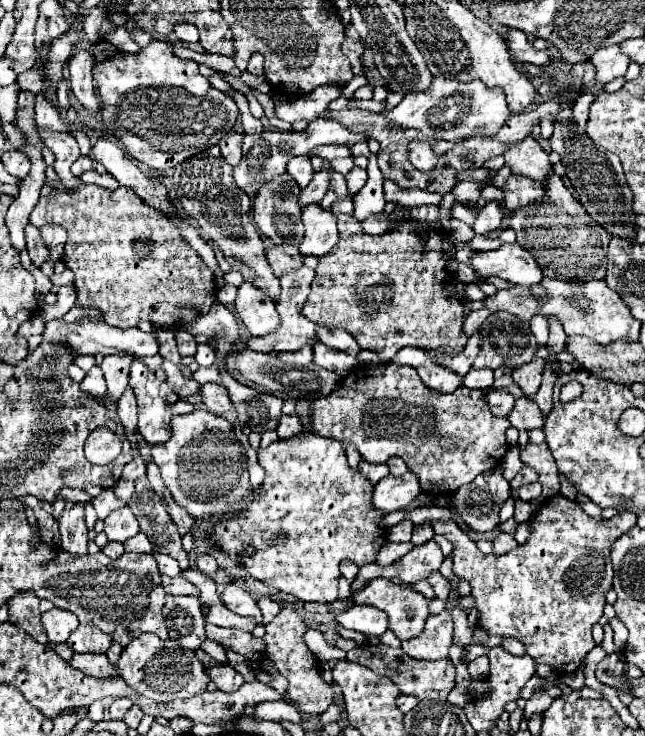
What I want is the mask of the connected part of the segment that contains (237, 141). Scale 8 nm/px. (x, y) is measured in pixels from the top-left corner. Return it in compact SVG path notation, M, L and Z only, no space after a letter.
M230 132L218 146L220 146L222 156L228 164L236 166L240 162L240 158L242 158L242 134Z

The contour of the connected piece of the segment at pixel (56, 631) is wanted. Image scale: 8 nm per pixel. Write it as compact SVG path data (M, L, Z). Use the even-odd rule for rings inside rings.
M52 608L52 610L44 612L42 624L44 624L44 630L48 634L48 640L54 644L66 642L70 632L80 626L76 614L68 612L68 610L60 610L60 608Z

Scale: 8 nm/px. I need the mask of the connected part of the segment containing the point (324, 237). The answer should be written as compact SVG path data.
M310 204L302 212L302 222L306 232L302 244L298 246L300 254L324 256L338 244L336 216L332 210L326 210L320 204Z

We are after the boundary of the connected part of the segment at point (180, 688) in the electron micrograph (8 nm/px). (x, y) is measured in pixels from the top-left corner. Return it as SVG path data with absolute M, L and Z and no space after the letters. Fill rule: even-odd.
M142 634L134 638L122 650L116 668L128 686L154 702L170 702L176 698L196 696L206 690L206 684L210 680L196 652L180 648L176 640L160 640L154 634Z

